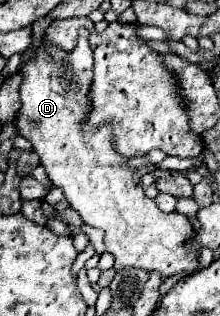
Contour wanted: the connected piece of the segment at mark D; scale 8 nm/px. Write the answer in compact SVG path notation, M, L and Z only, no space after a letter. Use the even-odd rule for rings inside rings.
M81 28L81 39L78 46L72 51L60 51L56 47L50 47L46 41L36 49L34 59L24 63L24 69L20 73L24 75L22 87L20 87L20 99L22 109L16 119L16 127L22 137L26 137L34 151L40 155L40 163L44 165L50 181L54 187L60 187L72 207L80 213L86 225L98 227L104 231L104 243L106 251L114 255L116 263L114 269L124 267L140 267L146 271L158 271L162 279L168 279L176 273L194 273L200 263L200 251L192 251L188 243L194 237L192 223L178 213L162 213L154 199L144 197L144 189L140 185L140 177L134 175L134 169L126 165L128 159L118 155L112 147L112 133L108 125L102 125L92 135L82 133L84 117L88 117L88 89L92 83L92 49L88 41L90 32Z

